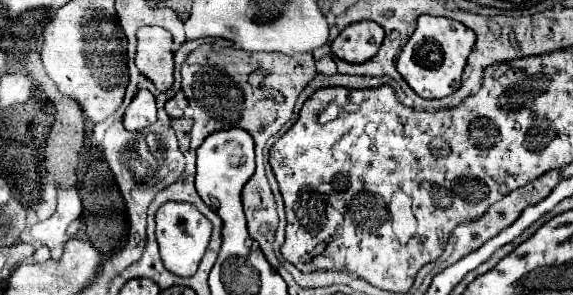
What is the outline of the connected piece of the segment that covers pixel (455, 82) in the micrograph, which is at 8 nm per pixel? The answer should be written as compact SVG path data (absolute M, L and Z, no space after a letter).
M421 16L417 28L409 42L403 46L401 56L397 58L397 72L421 98L445 98L461 86L463 68L471 48L475 44L475 34L461 22L439 18L439 16Z

